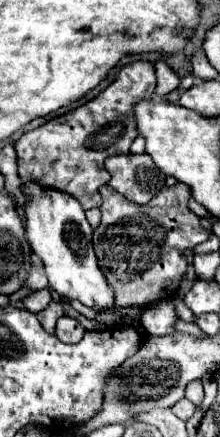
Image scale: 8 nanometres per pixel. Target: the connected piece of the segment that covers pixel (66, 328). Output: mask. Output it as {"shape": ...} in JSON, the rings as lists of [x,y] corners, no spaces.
{"shape":[[[62,316],[56,324],[56,336],[62,340],[62,342],[80,342],[82,336],[84,336],[84,328],[82,324],[76,320],[76,318],[70,318],[70,316]]]}

